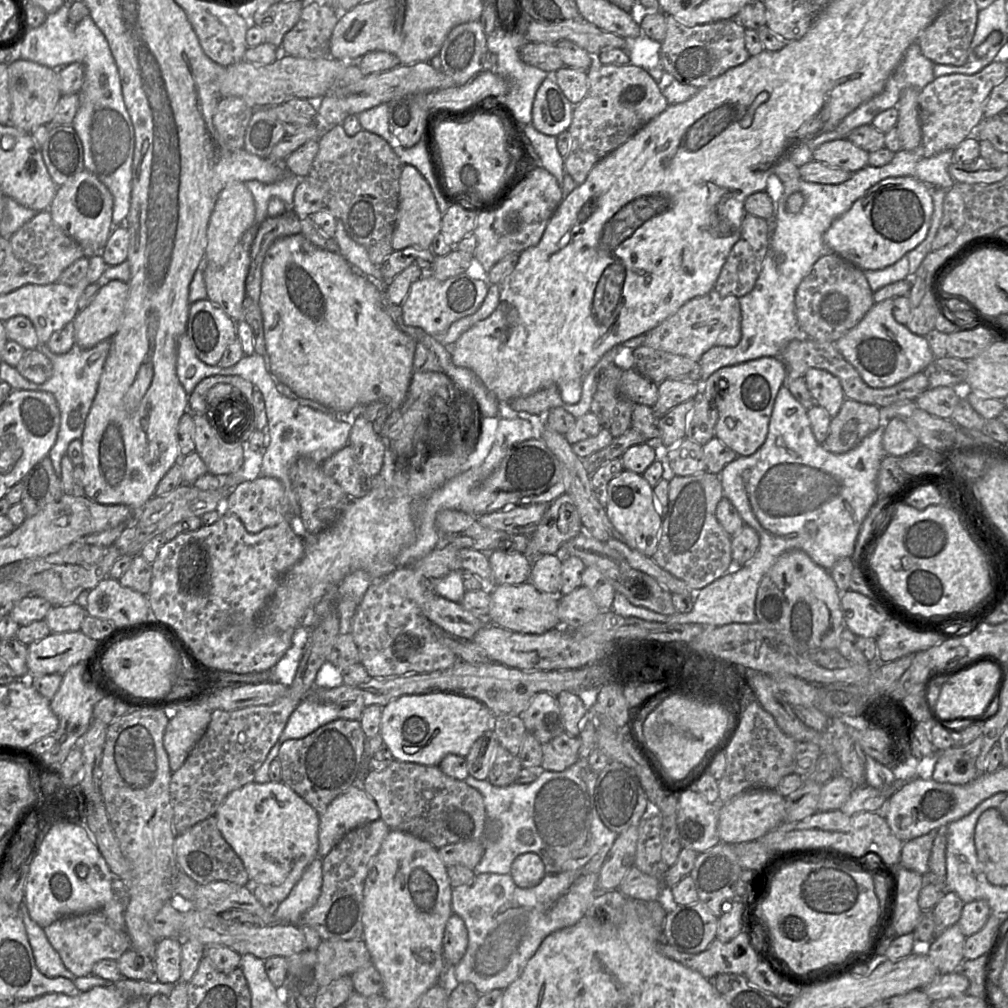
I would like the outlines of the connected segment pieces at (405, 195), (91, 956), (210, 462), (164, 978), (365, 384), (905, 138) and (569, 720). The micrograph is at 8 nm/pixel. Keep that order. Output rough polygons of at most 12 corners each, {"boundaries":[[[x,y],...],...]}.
{"boundaries":[[[403,165],[393,251],[430,249],[442,215],[428,182]],[[102,910],[43,928],[65,967],[88,976],[131,948]],[[194,414],[195,452],[208,474],[226,477],[248,455],[211,417]],[[159,939],[155,980],[181,980],[181,940]],[[301,234],[259,306],[271,375],[337,413],[398,407],[417,341],[385,287]],[[920,89],[902,91],[896,128],[902,150],[921,144]],[[597,689],[556,696],[565,732],[577,737]]]}

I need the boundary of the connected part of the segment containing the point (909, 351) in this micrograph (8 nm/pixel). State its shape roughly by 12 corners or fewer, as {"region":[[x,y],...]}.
{"region":[[875,303],[833,343],[872,388],[935,359],[925,336]]}

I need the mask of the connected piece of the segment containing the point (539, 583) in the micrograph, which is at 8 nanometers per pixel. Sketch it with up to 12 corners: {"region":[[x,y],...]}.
{"region":[[544,554],[532,561],[530,582],[559,595],[562,556]]}

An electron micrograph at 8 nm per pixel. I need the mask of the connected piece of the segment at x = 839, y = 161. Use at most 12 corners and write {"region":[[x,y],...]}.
{"region":[[847,139],[825,142],[813,161],[855,173],[869,152]]}

